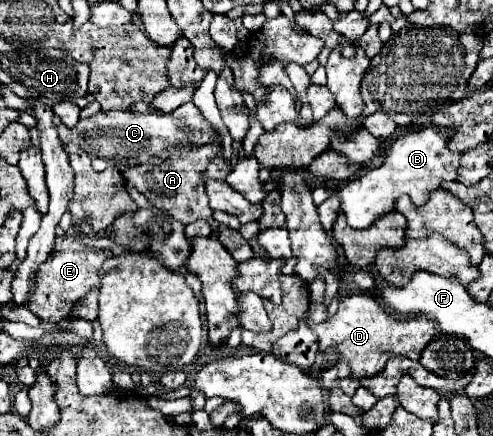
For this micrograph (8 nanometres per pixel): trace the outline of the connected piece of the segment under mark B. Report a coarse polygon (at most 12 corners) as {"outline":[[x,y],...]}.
{"outline":[[433,123],[393,139],[385,161],[341,189],[365,229],[407,193],[423,205],[455,181],[453,129]]}

